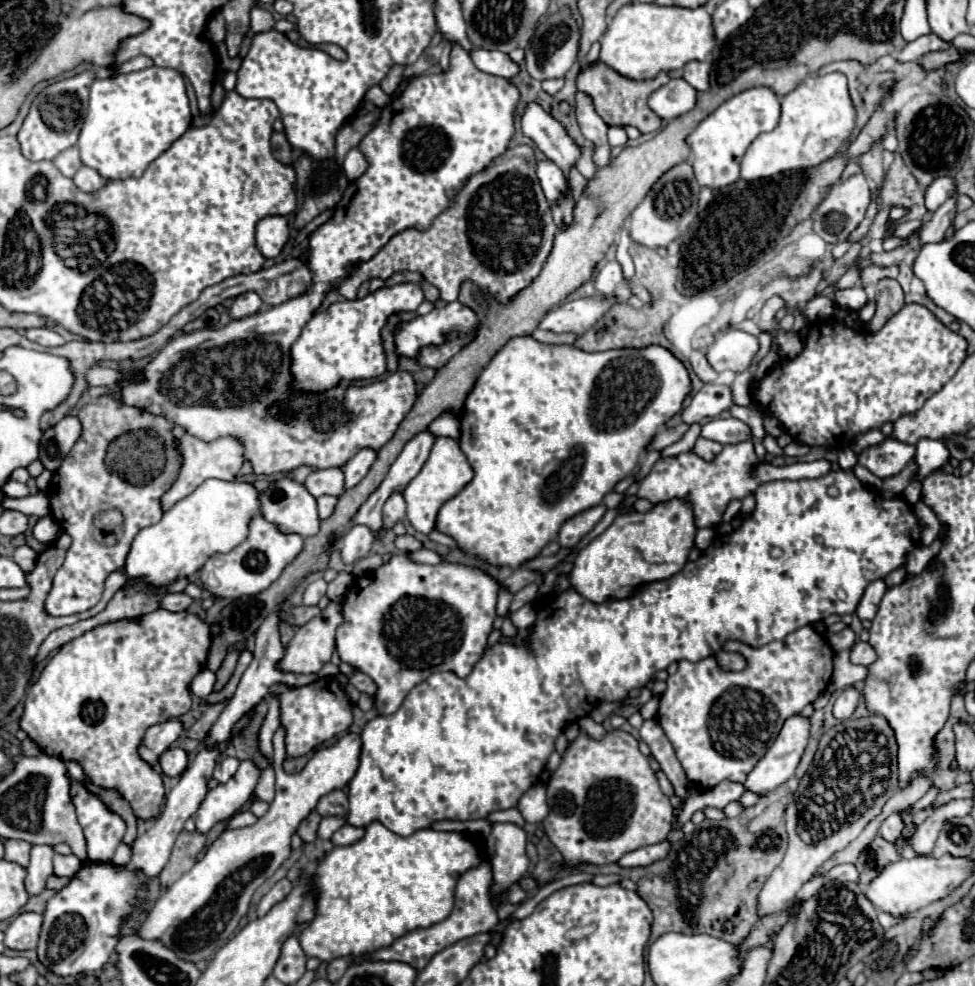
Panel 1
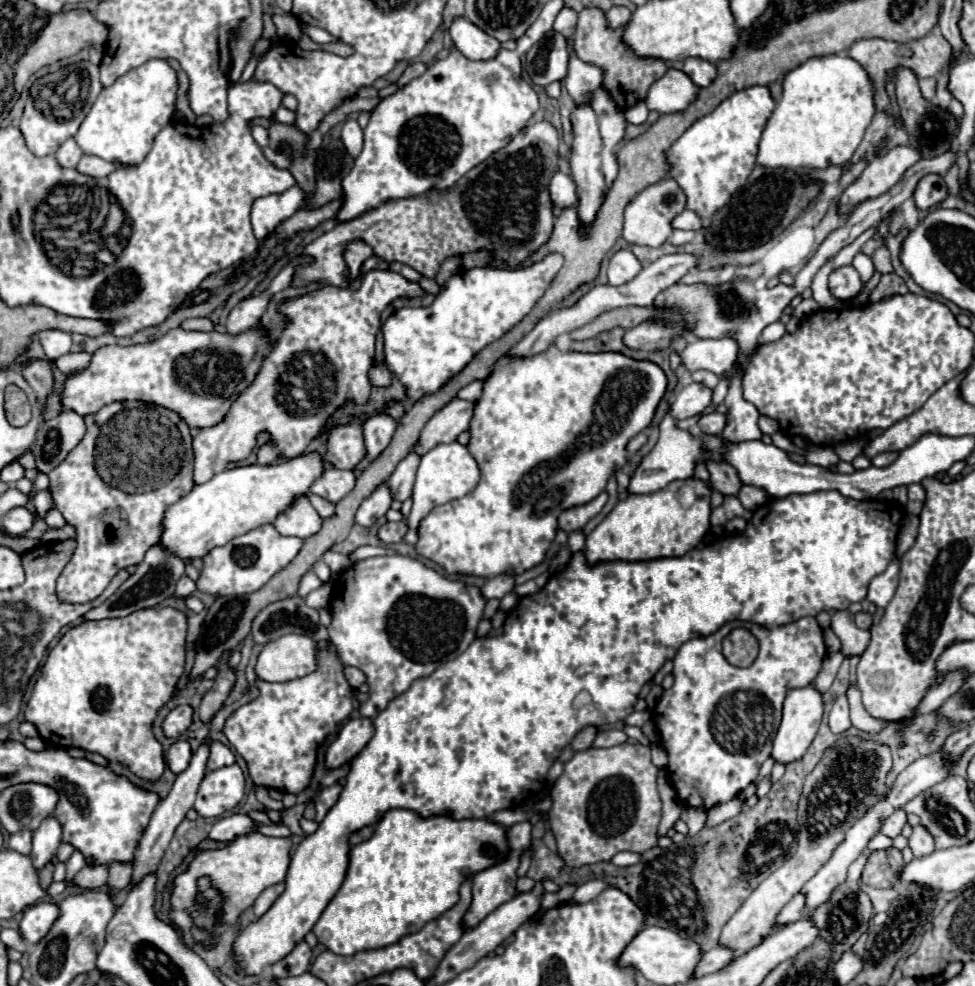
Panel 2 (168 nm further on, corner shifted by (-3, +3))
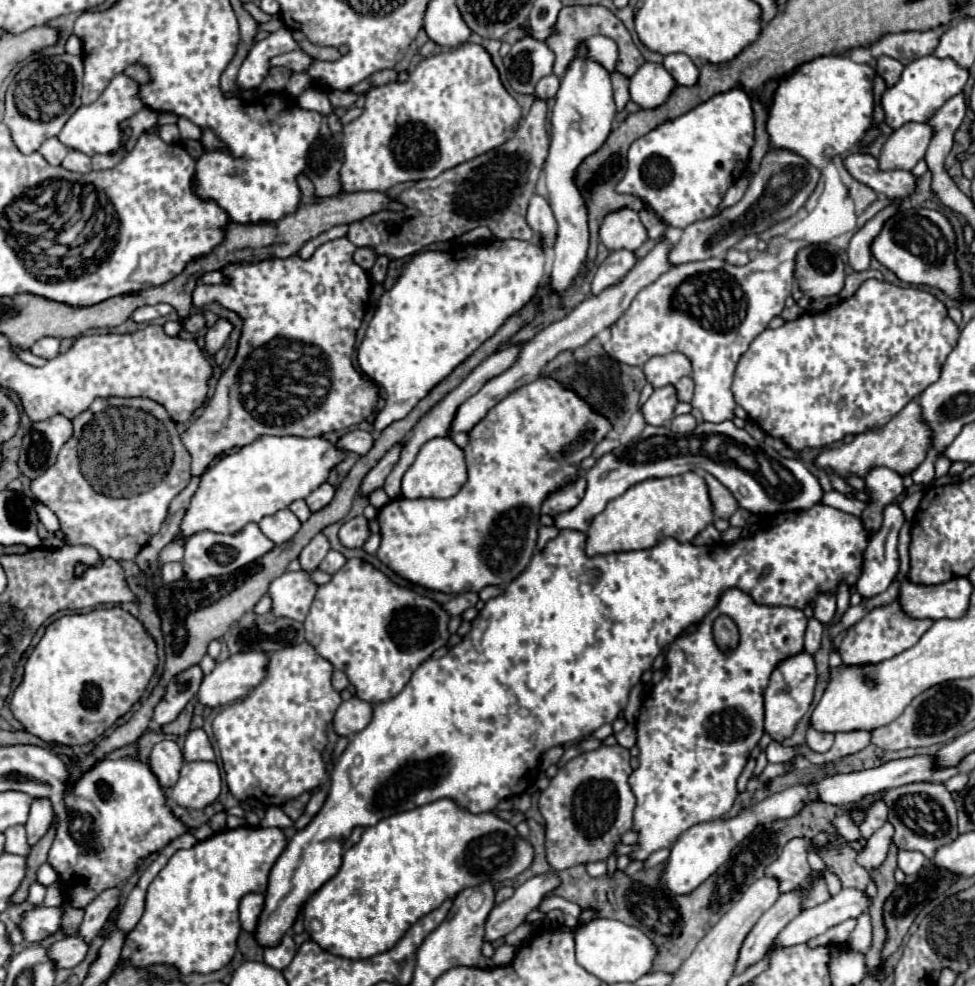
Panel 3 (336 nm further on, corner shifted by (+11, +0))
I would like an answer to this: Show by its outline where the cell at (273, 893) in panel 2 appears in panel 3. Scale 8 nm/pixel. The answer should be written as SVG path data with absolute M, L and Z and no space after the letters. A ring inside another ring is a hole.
M248 893L240 901L240 923L242 923L244 931L248 931L248 933L256 931L262 909L264 909L264 895L260 895L260 893Z

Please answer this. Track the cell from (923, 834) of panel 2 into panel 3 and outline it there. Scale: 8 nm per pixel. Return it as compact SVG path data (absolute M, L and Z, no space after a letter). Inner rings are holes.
M900 851L898 853L898 867L900 871L904 871L904 875L912 875L916 871L920 871L926 863L926 857L918 851Z

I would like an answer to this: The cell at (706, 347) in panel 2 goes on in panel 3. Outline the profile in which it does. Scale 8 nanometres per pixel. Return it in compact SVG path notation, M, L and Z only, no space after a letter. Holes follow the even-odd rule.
M678 353L656 355L644 363L642 371L652 387L664 387L670 383L676 385L680 377L690 375L690 361Z

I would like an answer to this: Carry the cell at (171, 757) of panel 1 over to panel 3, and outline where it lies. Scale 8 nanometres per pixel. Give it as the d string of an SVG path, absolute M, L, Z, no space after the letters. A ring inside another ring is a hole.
M160 741L152 749L148 765L164 787L172 787L178 781L178 771L184 765L182 749L176 745L176 741Z

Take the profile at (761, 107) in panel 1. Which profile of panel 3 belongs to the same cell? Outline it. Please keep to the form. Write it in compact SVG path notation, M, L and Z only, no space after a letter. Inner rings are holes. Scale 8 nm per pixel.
M730 89L714 95L712 99L700 103L688 113L664 121L656 129L648 131L644 137L636 139L628 151L628 169L622 183L618 185L620 193L630 193L640 197L650 209L654 209L660 219L670 227L688 227L698 219L714 215L726 189L744 175L748 167L748 155L754 145L754 115L750 99L742 89Z

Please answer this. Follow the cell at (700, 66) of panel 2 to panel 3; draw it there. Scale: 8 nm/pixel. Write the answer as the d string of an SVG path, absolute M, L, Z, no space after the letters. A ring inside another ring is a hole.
M672 53L672 55L666 55L664 57L664 63L666 71L674 77L674 81L678 85L686 85L686 87L692 87L696 85L698 81L698 67L692 63L692 59L684 53Z

